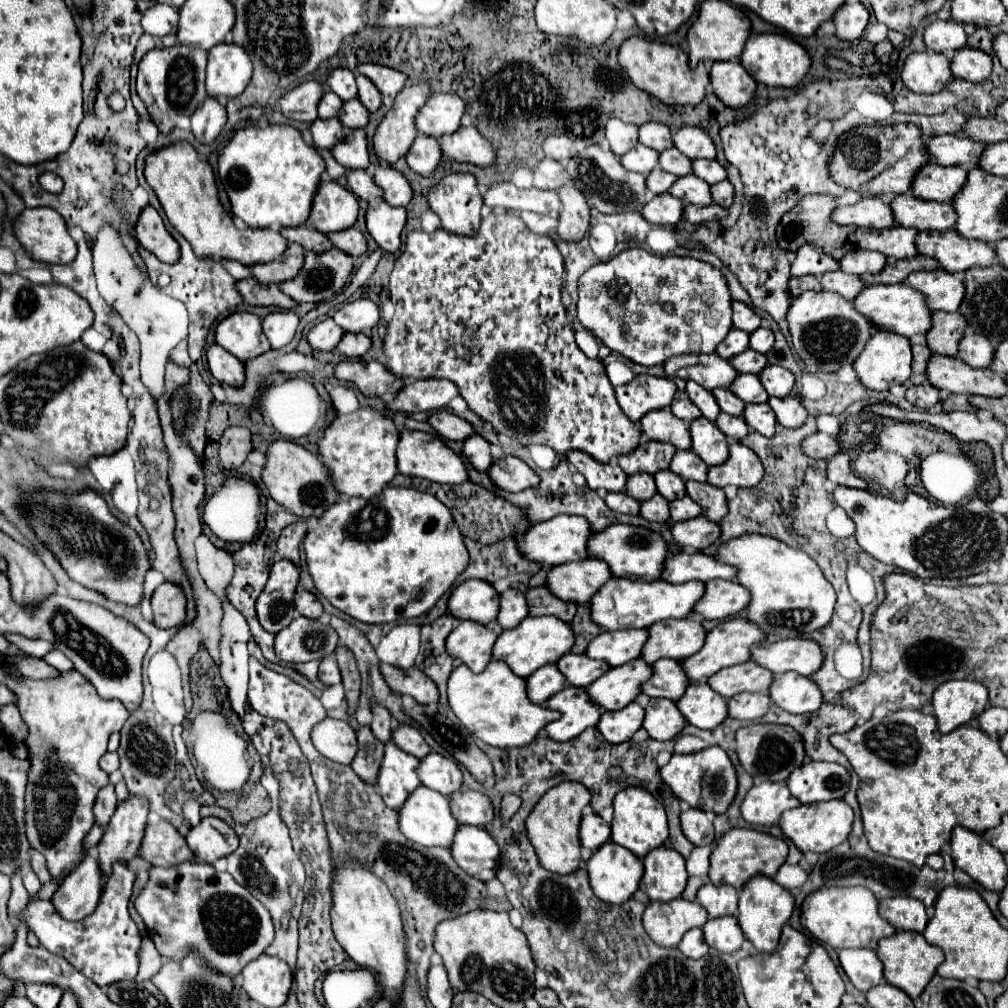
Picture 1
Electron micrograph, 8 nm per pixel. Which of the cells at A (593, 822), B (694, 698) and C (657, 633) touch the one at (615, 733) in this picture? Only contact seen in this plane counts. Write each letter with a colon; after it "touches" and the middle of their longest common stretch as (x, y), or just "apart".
A: apart
B: apart
C: apart

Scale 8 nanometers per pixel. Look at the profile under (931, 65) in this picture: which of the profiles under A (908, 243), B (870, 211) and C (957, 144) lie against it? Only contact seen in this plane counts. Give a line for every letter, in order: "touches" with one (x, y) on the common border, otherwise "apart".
A: apart
B: apart
C: apart

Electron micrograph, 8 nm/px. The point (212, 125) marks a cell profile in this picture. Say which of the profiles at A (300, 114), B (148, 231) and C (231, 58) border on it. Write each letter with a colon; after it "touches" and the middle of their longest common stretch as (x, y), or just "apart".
A: apart
B: apart
C: touches (215, 99)

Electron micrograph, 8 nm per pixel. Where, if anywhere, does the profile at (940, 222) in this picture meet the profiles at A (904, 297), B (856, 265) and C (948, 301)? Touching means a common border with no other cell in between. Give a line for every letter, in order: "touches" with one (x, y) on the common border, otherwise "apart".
A: apart
B: apart
C: apart

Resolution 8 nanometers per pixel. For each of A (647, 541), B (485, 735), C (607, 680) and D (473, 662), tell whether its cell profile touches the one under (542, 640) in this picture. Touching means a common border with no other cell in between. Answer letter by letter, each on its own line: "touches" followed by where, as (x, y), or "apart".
A: apart
B: touches (509, 668)
C: apart
D: touches (493, 646)

